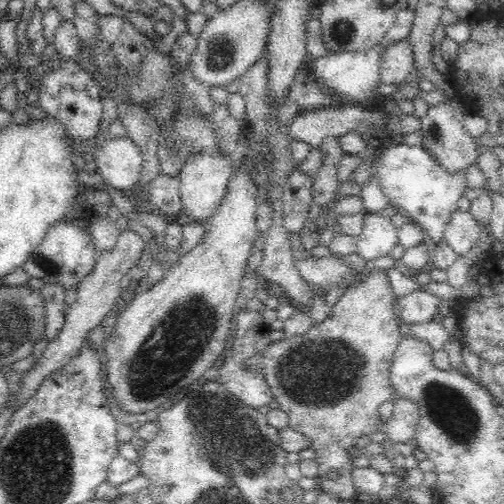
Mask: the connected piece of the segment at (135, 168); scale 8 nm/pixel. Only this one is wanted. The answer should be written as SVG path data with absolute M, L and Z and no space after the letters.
M127 135L108 136L95 154L97 172L103 182L114 189L130 189L140 178L143 167L142 151Z

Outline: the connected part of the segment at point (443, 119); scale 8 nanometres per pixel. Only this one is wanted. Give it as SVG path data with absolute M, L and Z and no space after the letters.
M453 99L437 106L431 106L426 116L421 118L421 147L426 149L426 152L438 161L438 165L450 175L455 175L465 171L469 166L476 165L478 157L481 155L478 141L470 137L464 128L465 116L466 112L463 104L459 100Z

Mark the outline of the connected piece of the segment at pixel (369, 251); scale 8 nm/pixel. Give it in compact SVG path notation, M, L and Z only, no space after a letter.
M367 213L363 228L356 237L358 246L355 254L362 257L366 263L368 260L392 255L399 242L398 231L392 221L380 213Z

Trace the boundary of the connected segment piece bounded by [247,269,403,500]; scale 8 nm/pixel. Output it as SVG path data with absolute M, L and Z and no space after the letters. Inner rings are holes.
M373 270L348 289L340 302L331 309L330 318L324 324L313 326L303 337L290 338L283 335L280 341L266 347L263 355L247 360L247 366L264 373L272 389L273 400L278 401L279 408L289 416L290 428L313 442L311 446L317 454L315 460L319 464L316 480L321 492L340 496L342 500L354 499L358 493L351 477L351 460L356 440L376 432L380 406L386 401L392 401L389 370L403 336L402 323L394 314L396 299L386 270ZM330 473L336 474L336 478L330 478Z

